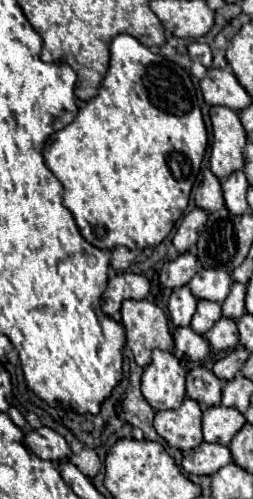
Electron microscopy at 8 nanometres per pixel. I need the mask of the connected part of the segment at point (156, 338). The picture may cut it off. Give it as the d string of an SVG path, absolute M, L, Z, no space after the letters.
M124 300L122 324L126 326L126 346L142 368L150 364L154 348L170 350L174 346L164 310L150 300Z

